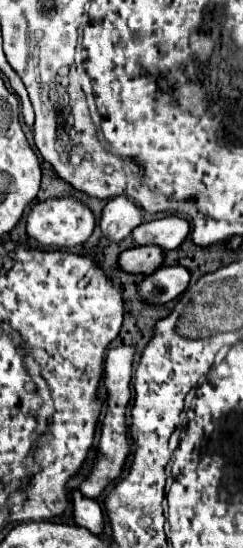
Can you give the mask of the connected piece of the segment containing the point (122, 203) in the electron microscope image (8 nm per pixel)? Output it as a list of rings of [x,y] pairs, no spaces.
[[[117,196],[117,198],[111,198],[103,208],[99,226],[109,240],[119,242],[127,238],[143,222],[145,222],[143,210],[135,206],[127,196]]]

